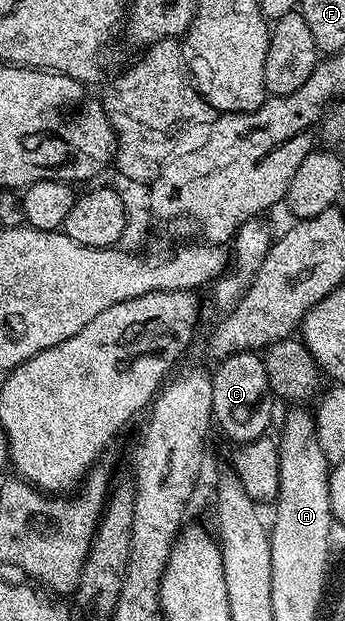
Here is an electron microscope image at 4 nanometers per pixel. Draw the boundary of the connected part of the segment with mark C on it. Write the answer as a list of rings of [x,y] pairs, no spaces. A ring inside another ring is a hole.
[[[243,350],[240,354],[232,354],[229,358],[219,359],[217,370],[211,371],[212,376],[212,416],[215,425],[232,441],[232,444],[253,442],[269,433],[268,425],[272,422],[273,395],[268,389],[268,373],[264,367],[264,359],[259,353]]]

